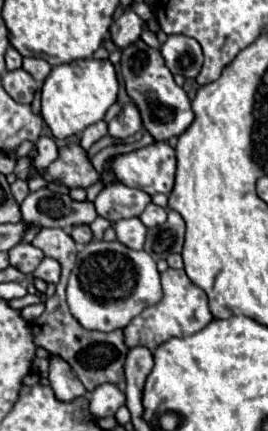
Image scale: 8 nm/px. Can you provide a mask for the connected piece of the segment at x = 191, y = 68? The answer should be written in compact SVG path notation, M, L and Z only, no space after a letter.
M169 35L161 45L161 55L171 73L181 73L183 77L197 77L203 65L203 51L199 43L187 35Z

